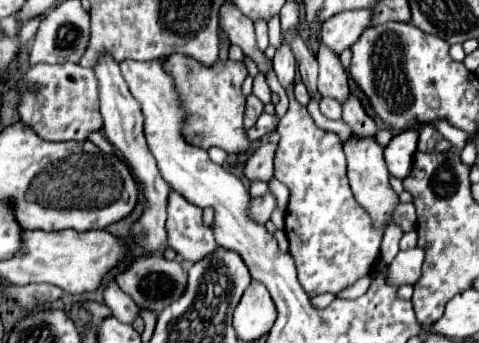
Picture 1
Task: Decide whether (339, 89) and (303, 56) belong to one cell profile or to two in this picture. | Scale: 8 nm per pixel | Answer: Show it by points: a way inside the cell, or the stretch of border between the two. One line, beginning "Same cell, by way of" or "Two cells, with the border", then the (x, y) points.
Two cells, with the border (315, 53), (316, 59), (319, 63), (319, 77), (317, 84), (321, 96), (323, 98)

